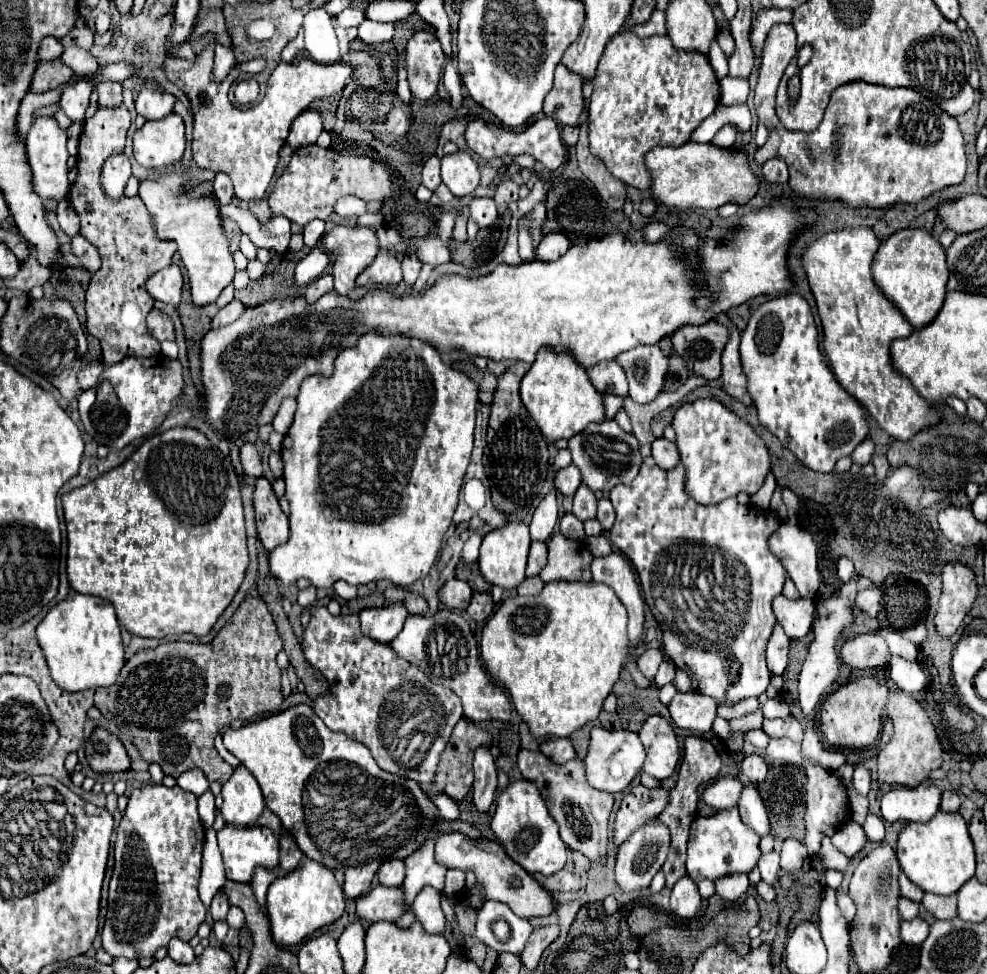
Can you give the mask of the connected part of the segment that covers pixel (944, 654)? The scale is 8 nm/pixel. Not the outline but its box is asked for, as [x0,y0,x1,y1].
[922,620,962,690]

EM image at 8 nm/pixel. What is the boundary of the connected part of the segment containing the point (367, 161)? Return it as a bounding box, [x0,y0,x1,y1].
[268,144,392,226]

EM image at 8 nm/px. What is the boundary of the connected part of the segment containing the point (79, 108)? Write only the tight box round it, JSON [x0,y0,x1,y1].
[60,80,96,124]

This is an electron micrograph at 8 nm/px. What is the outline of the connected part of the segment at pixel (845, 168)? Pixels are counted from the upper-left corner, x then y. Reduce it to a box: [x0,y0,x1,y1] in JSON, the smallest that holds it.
[754,24,966,208]

